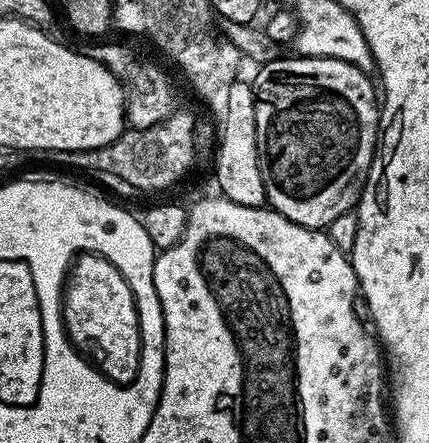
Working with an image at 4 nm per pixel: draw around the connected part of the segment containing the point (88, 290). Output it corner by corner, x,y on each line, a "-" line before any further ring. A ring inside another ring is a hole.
83,253
74,260
63,289
62,319
69,342
87,356
102,375
121,386
128,386
137,379
141,364
141,334
134,295
126,278
101,255

